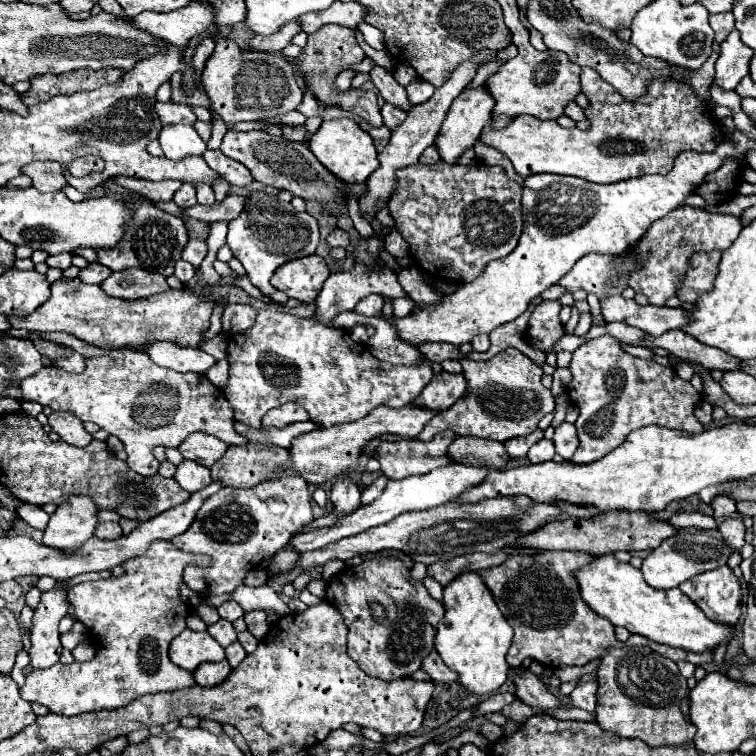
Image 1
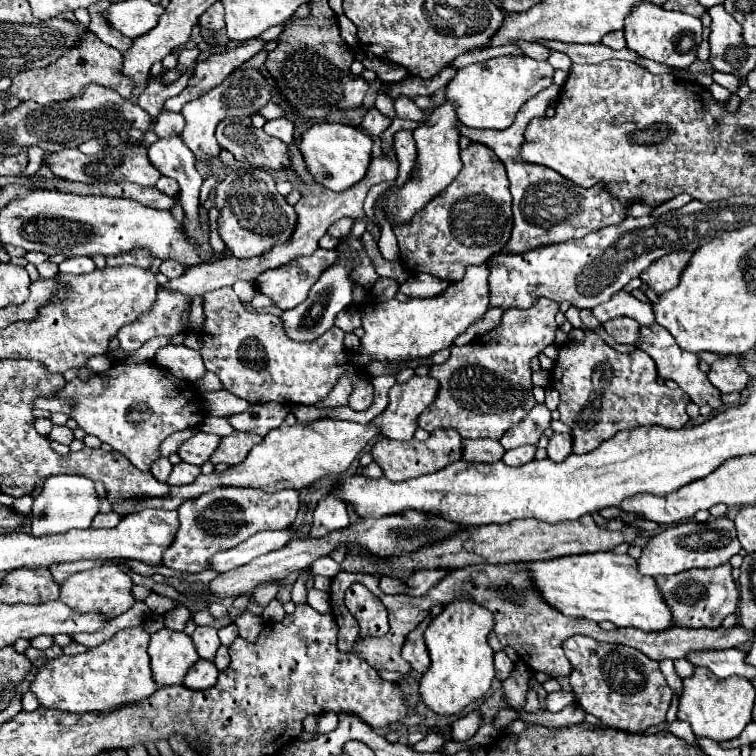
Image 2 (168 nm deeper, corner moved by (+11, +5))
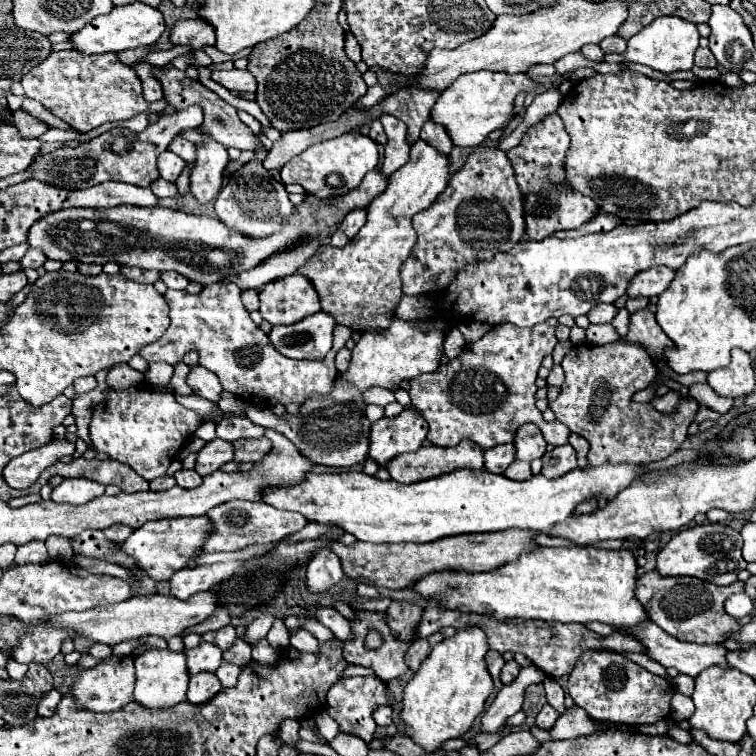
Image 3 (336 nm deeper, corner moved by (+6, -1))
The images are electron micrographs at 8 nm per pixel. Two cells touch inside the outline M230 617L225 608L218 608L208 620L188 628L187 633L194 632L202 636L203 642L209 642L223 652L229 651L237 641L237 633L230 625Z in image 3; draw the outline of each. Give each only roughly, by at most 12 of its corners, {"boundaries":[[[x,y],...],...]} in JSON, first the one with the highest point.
{"boundaries":[[[218,608],[208,620],[188,628],[187,633],[204,635],[231,622],[225,608]],[[230,624],[217,631],[206,632],[203,642],[229,651],[237,641],[237,633]]]}

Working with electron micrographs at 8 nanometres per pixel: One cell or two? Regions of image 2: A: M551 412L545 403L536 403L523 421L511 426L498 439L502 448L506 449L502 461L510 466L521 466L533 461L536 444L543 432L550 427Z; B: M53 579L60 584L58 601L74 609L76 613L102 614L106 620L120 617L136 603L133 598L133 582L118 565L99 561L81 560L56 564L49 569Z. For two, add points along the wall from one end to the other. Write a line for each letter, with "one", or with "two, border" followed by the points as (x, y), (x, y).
A: two, border (535, 445), (526, 443), (506, 450)
B: two, border (102, 564), (70, 574), (60, 584)

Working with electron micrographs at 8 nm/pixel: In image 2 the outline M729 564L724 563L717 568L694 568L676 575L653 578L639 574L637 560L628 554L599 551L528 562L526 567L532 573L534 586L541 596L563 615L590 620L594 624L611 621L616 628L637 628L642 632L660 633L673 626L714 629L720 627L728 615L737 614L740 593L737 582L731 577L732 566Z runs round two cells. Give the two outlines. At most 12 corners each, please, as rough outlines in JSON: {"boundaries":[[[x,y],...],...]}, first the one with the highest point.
{"boundaries":[[[628,554],[528,562],[563,615],[647,633],[674,626]],[[732,566],[655,578],[674,626],[714,629],[737,614]]]}

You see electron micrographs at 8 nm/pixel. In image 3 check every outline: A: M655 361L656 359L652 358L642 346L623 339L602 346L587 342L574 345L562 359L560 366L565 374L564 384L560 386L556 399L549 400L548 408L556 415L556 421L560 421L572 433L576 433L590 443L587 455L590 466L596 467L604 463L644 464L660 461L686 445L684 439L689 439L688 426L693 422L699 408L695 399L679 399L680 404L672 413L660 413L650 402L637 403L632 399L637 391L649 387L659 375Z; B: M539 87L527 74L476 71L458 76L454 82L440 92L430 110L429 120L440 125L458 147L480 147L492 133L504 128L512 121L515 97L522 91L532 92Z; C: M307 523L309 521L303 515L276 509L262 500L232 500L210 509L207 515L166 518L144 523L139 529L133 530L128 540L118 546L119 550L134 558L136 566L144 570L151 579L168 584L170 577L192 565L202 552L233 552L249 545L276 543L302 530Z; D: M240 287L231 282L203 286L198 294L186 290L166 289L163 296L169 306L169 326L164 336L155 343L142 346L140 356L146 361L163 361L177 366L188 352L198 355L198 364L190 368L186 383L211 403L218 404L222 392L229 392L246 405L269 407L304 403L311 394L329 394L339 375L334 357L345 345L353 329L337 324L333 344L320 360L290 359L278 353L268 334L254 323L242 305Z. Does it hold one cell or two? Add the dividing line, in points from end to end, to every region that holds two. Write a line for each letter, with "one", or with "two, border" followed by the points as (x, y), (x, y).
A: one
B: one
C: two, border (206, 516), (212, 524), (212, 530), (203, 544), (203, 551)
D: two, border (198, 364), (210, 370), (217, 377), (223, 391)

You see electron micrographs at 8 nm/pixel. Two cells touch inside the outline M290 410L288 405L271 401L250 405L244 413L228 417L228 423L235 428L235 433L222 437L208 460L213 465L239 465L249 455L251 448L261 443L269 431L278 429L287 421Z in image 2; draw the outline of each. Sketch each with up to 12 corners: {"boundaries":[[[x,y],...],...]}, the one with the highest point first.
{"boundaries":[[[276,401],[250,405],[228,417],[238,431],[265,438],[287,421],[291,407]],[[242,431],[222,437],[208,460],[239,465],[264,437]]]}

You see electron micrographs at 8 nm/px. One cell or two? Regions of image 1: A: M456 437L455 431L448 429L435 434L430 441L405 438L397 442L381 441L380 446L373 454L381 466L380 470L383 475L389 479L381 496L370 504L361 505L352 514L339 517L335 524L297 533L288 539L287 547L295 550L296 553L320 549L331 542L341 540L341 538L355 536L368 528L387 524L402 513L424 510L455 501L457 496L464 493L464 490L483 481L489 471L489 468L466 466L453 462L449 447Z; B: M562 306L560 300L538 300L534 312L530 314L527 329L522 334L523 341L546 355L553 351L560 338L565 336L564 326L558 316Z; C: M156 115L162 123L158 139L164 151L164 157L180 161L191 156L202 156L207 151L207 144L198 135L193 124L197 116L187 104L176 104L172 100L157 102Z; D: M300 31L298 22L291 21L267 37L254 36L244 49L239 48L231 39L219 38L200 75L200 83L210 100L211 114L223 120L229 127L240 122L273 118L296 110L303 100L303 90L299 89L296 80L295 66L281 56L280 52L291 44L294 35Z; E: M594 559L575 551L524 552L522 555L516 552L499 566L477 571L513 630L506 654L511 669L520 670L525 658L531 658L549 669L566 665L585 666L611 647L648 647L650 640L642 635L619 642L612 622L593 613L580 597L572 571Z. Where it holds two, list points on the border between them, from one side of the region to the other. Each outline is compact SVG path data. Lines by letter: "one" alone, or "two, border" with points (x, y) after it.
A: two, border (453, 463), (435, 467), (427, 473), (389, 480)
B: one
C: two, border (192, 125), (190, 123), (175, 123), (163, 127)
D: two, border (242, 50), (261, 51), (279, 53)
E: one

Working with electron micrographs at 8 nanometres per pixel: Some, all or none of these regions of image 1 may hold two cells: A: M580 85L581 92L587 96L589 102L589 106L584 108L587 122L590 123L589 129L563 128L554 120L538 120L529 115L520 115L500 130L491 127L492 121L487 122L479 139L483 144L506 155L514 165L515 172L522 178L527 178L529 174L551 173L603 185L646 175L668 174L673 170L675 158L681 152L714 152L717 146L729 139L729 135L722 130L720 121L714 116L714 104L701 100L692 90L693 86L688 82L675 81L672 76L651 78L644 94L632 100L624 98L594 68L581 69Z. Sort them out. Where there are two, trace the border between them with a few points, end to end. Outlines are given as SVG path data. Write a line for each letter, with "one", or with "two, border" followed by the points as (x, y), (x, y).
A: one

